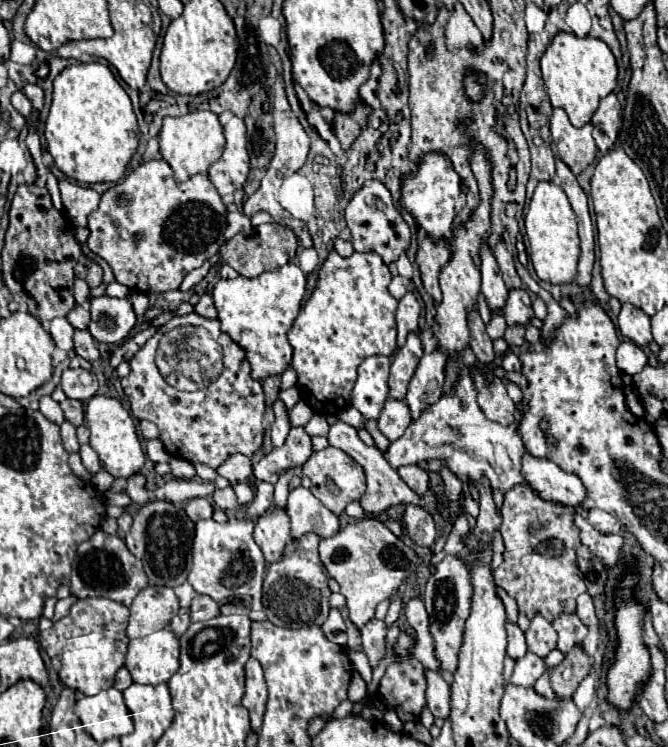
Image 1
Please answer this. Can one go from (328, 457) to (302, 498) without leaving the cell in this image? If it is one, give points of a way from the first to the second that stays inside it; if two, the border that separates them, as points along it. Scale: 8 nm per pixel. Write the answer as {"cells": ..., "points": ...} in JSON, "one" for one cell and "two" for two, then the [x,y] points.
{"cells":"two","points":[[302,485],[307,490],[310,490],[311,494],[323,503],[323,506],[326,506],[333,514],[342,517]]}

